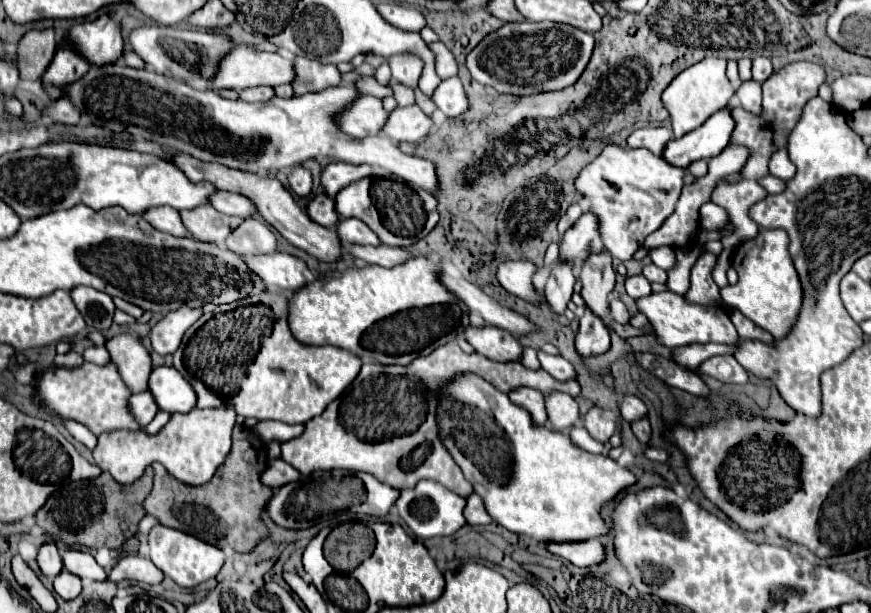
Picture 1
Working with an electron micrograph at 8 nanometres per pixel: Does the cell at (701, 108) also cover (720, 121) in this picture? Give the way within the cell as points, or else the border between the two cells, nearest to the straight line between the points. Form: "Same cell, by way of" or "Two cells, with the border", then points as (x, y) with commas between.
Two cells, with the border (673, 138), (682, 138), (691, 130), (702, 126), (715, 112), (731, 104)

